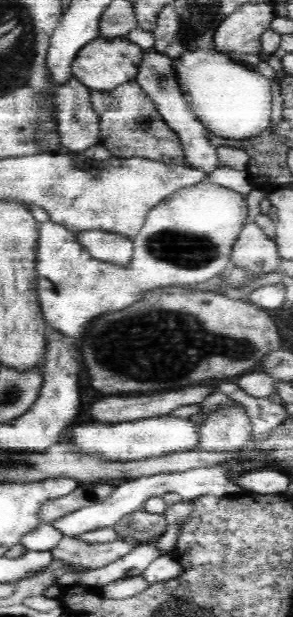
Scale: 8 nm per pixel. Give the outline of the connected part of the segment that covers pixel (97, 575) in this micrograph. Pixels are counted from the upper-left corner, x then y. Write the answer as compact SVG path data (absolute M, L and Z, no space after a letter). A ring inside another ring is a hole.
M156 537L138 543L130 553L104 567L84 570L83 572L66 572L56 579L56 583L61 587L78 584L98 589L103 585L112 583L112 581L124 579L124 577L143 575L146 567L161 555L155 544L158 540L159 537Z

